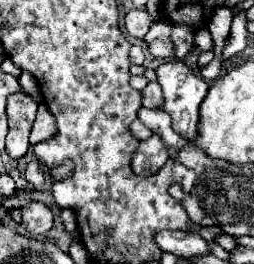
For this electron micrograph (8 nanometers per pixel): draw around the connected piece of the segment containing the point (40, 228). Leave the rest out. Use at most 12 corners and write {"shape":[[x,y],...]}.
{"shape":[[43,202],[23,208],[27,232],[45,234],[53,226],[53,212]]}

